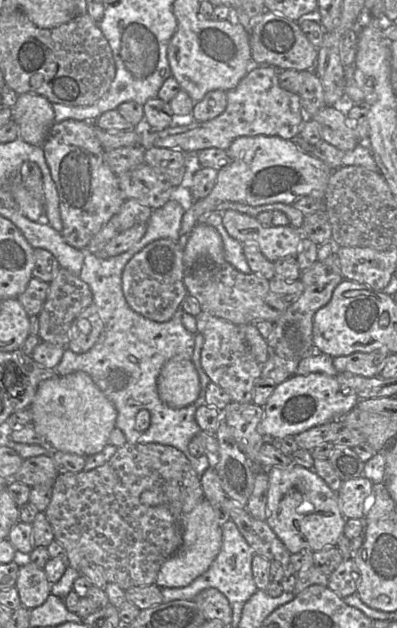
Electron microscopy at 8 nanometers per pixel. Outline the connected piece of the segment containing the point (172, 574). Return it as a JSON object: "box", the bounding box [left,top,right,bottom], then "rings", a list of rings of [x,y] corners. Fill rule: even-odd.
{"box":[155,499,222,587],"rings":[[[202,499],[183,516],[183,541],[177,552],[161,566],[155,584],[160,587],[185,587],[208,570],[222,546],[222,524],[207,499]]]}

